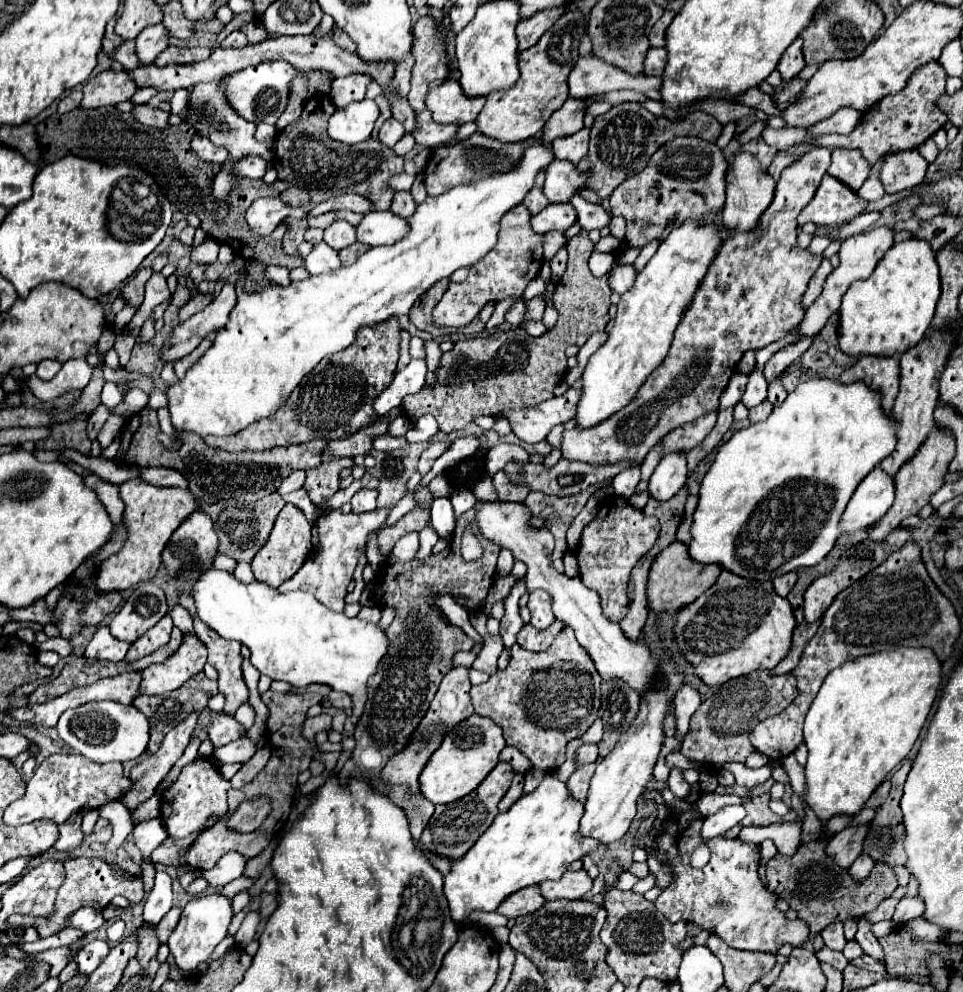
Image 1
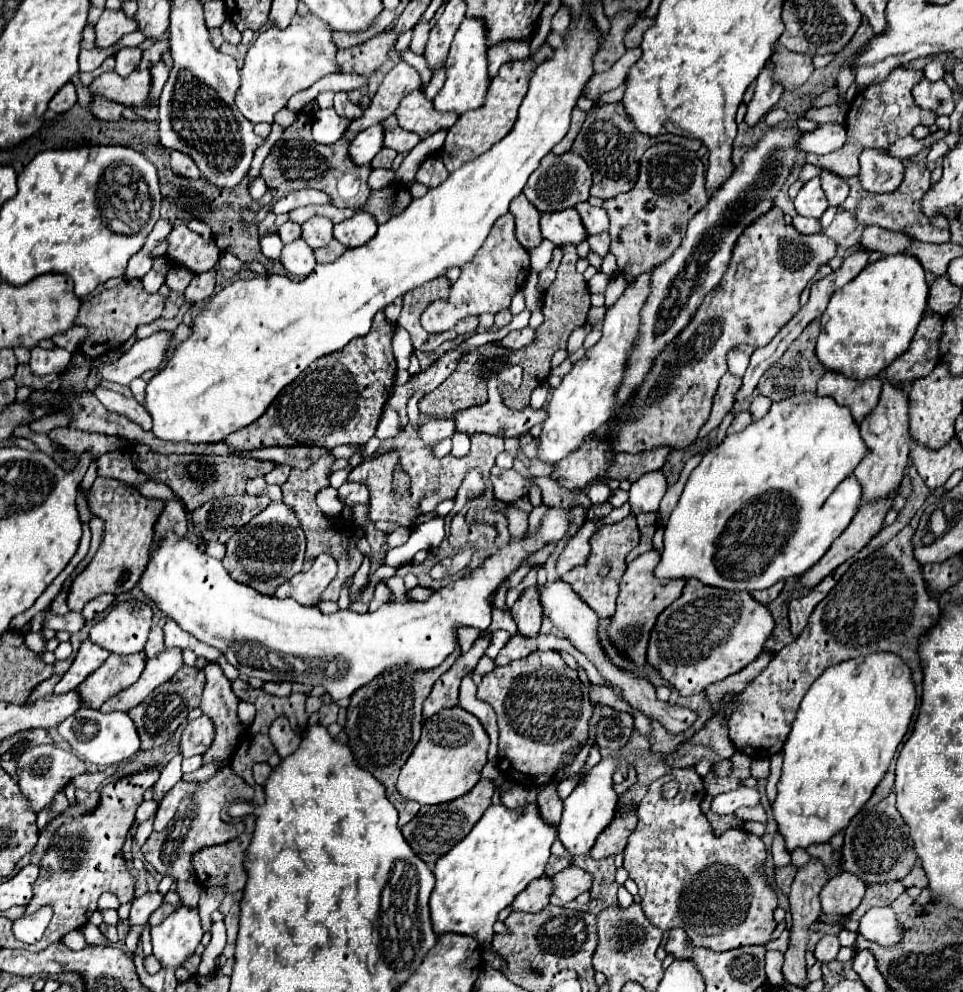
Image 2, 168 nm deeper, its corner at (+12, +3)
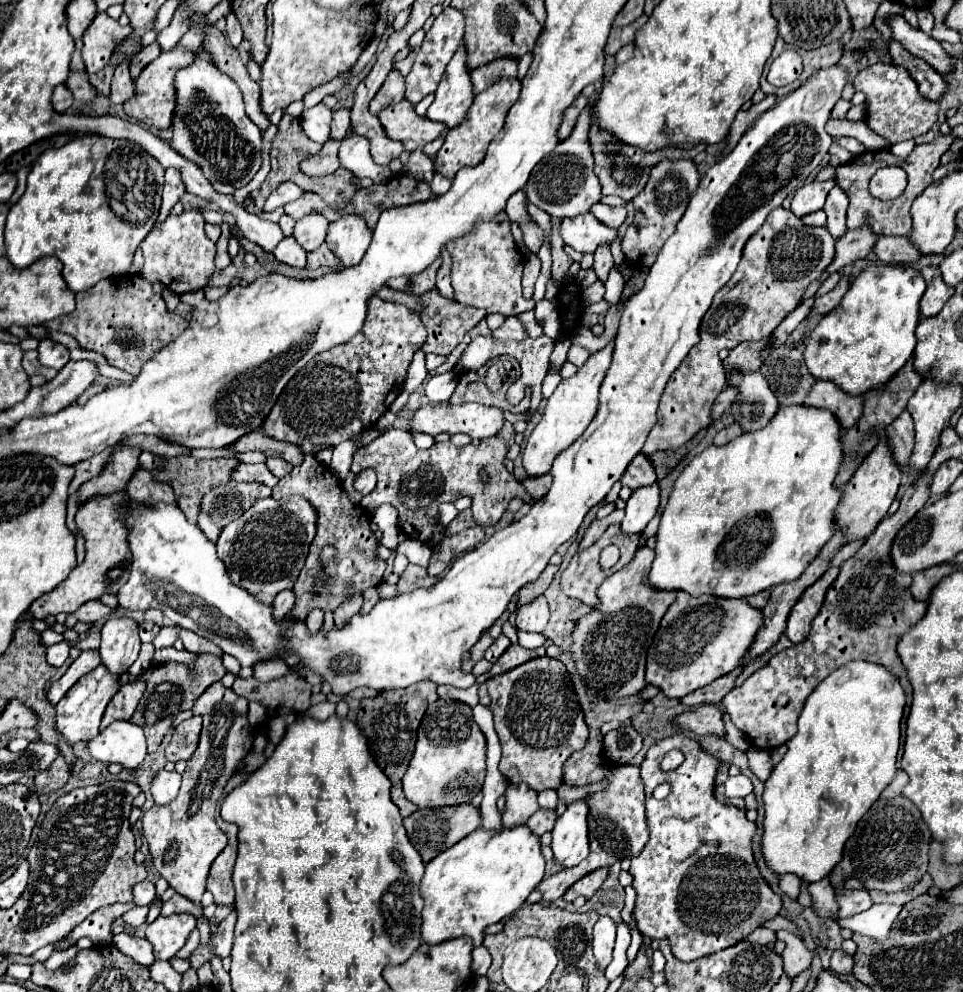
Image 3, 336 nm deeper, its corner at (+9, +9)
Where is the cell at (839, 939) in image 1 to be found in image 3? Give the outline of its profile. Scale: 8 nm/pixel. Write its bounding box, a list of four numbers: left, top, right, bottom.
[831,950,853,974]

